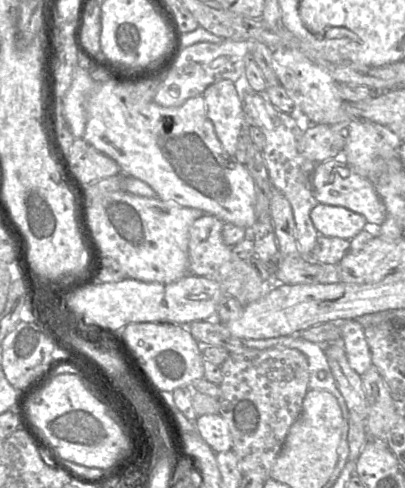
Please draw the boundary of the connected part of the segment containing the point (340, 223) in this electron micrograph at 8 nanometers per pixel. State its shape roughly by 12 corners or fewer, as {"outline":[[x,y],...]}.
{"outline":[[317,203],[310,213],[319,235],[350,240],[365,218]]}

